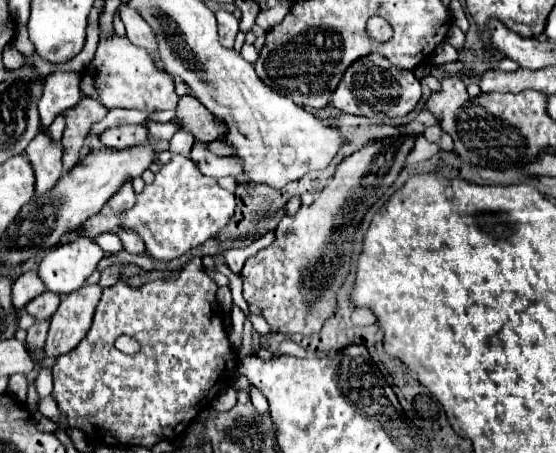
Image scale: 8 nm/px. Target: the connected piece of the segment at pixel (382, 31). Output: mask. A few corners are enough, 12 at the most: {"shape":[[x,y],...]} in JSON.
{"shape":[[372,16],[366,24],[370,38],[390,38],[392,26]]}

